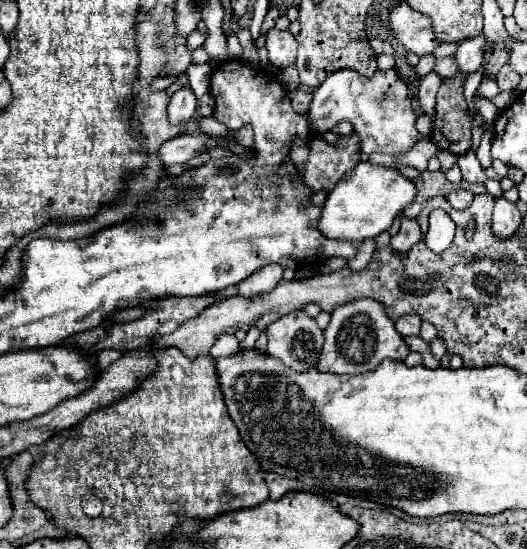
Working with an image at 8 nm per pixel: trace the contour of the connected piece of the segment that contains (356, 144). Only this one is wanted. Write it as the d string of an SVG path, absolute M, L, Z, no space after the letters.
M357 133L327 143L323 137L311 137L309 157L305 161L303 183L313 191L331 191L335 183L361 161L361 139Z

